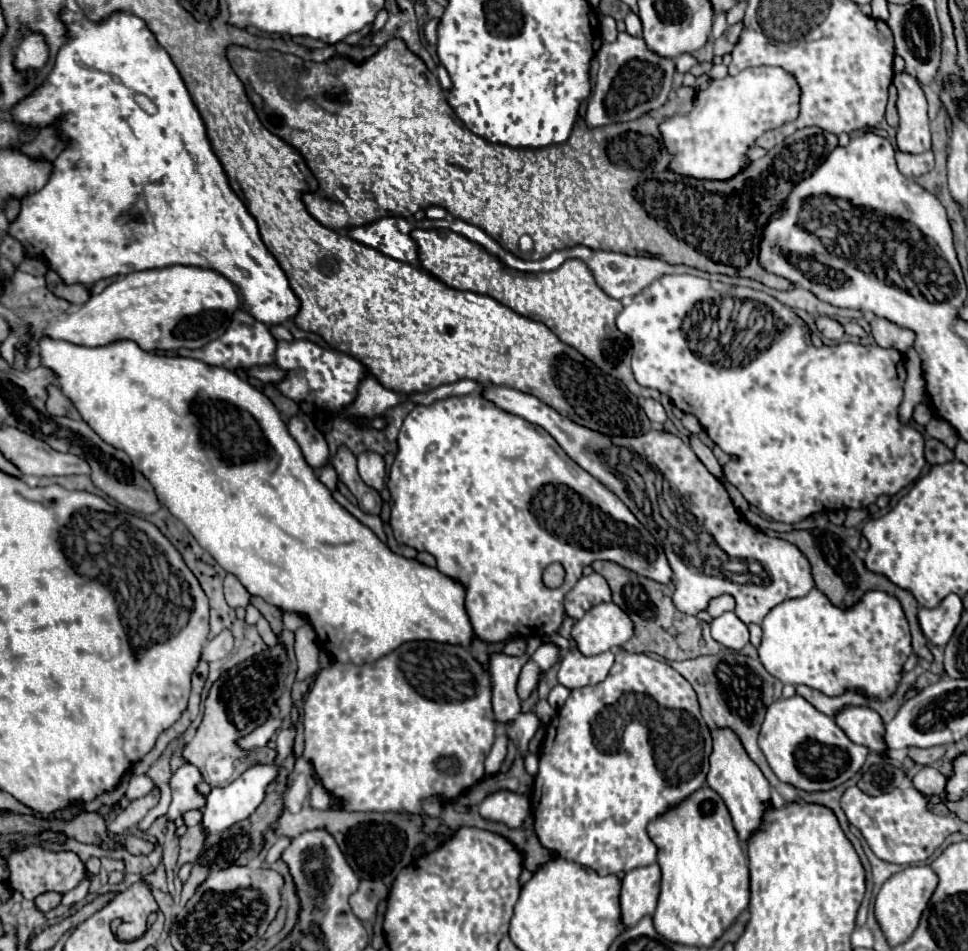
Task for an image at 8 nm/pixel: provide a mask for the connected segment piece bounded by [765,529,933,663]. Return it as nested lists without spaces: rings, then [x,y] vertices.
[[[765,531],[767,535],[775,535],[775,537],[781,537],[789,543],[793,543],[795,547],[799,547],[799,551],[809,559],[811,563],[811,569],[813,569],[813,579],[815,579],[815,587],[839,609],[851,609],[853,605],[857,605],[861,601],[861,597],[867,593],[867,591],[885,591],[893,597],[899,599],[903,611],[905,611],[905,617],[909,621],[909,627],[911,627],[911,647],[913,647],[913,653],[927,661],[927,663],[933,663],[933,655],[929,653],[927,649],[927,643],[925,643],[925,637],[919,629],[919,623],[917,623],[917,601],[913,599],[913,595],[909,595],[909,591],[889,583],[889,579],[885,579],[883,575],[873,575],[871,571],[865,569],[863,561],[835,535],[835,533],[829,533],[829,531],[789,531],[789,533],[773,533],[773,531]]]

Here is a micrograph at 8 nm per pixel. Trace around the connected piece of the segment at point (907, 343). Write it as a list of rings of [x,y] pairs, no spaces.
[[[873,317],[871,319],[871,335],[875,339],[875,343],[879,347],[885,347],[885,349],[897,349],[899,353],[907,353],[909,347],[913,347],[913,341],[915,341],[915,335],[913,331],[909,329],[901,329],[897,327],[895,323],[887,321],[887,319],[881,319],[881,317]]]

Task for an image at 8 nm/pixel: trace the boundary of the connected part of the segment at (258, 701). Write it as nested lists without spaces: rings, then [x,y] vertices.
[[[273,647],[261,653],[259,657],[251,657],[225,675],[221,675],[207,699],[205,699],[205,713],[203,721],[191,739],[191,743],[185,745],[183,749],[183,759],[193,763],[201,775],[203,781],[211,787],[225,787],[231,781],[235,781],[245,769],[257,765],[257,763],[273,763],[275,751],[265,747],[257,751],[241,751],[235,747],[235,739],[241,735],[251,733],[255,727],[263,725],[269,717],[269,707],[279,699],[285,687],[285,677],[287,677],[287,653],[283,647]]]

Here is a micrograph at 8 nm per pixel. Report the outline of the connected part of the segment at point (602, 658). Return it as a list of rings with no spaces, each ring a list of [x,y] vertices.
[[[573,647],[559,667],[559,683],[567,689],[579,689],[587,685],[601,683],[613,665],[613,653],[605,651],[593,657],[585,657],[577,647]]]

